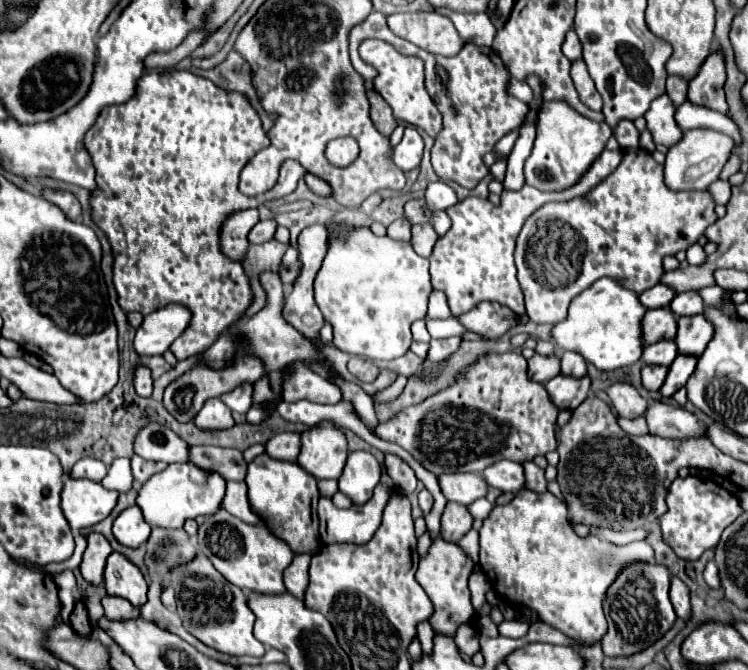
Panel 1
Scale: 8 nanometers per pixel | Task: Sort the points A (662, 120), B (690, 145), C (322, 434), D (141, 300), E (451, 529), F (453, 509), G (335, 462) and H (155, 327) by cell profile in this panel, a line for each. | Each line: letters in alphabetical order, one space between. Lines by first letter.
A
B
C G
D
E F
H

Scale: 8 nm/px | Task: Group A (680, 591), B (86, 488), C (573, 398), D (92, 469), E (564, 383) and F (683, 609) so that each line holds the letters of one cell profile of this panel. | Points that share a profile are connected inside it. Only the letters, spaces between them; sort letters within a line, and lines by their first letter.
A F
B
C E
D

